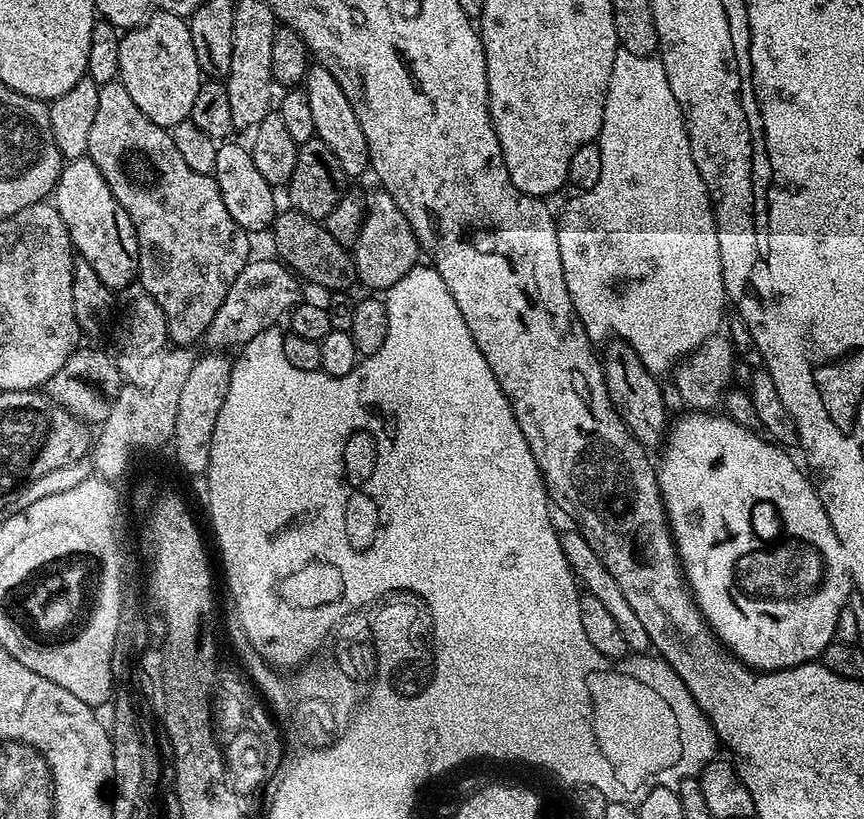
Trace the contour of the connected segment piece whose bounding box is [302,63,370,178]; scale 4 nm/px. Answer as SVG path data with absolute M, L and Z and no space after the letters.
M313 63L304 76L302 85L306 98L310 98L310 115L314 118L315 139L326 142L338 158L338 166L342 166L345 177L360 176L369 171L370 150L366 146L366 134L362 134L362 126L354 115L354 106L350 106L346 94L342 94L342 86L334 79L334 74L322 65Z

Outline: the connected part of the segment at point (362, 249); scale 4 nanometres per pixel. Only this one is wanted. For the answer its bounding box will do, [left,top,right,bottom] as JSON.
[352,191,422,290]

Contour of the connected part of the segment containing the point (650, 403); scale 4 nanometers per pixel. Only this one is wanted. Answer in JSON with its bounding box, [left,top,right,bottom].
[602,338,670,450]

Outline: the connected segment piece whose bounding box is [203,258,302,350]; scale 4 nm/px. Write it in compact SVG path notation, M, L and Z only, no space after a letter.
M249 259L248 265L234 278L234 286L226 294L222 306L218 306L218 314L214 314L214 322L206 330L203 343L212 350L239 349L250 338L254 338L262 330L273 327L276 319L287 317L297 304L301 303L301 281L279 259Z

